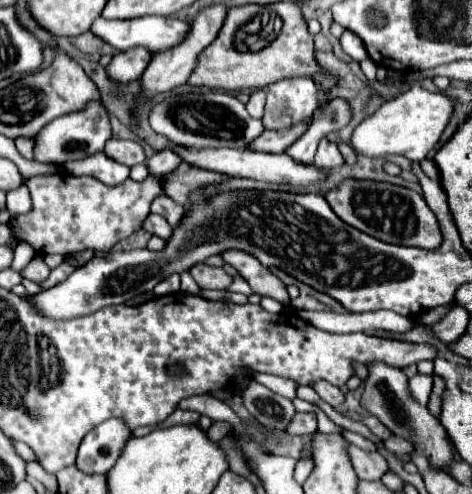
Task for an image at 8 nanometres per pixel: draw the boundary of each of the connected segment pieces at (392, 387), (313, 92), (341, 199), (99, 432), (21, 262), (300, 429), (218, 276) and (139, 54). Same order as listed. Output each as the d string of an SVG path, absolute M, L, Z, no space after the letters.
M373 364L369 368L369 378L365 380L365 392L361 398L361 406L365 406L373 416L377 416L395 436L407 438L409 442L413 442L417 446L417 450L421 450L429 462L435 468L443 468L451 462L451 442L447 438L445 428L441 426L441 422L437 422L427 408L419 406L407 390L407 376L403 374L403 370L391 368L387 364Z
M283 78L267 86L265 128L279 130L313 116L317 110L317 86L311 78Z
M347 178L337 188L329 190L325 194L325 200L345 224L387 244L417 248L439 248L441 244L441 230L437 218L423 200L423 196L417 194L415 190L395 186L389 182Z
M109 418L97 428L87 432L79 446L77 466L87 474L105 474L109 472L117 458L121 456L131 430L123 420Z
M19 242L17 248L15 248L15 256L13 256L13 264L11 266L15 268L15 272L21 272L31 262L33 256L35 256L35 250L29 244Z
M297 412L291 422L293 422L293 424L287 426L287 432L293 434L293 436L295 436L295 434L297 434L297 436L301 436L301 434L311 434L311 432L317 430L317 416L315 416L315 414L301 414L301 412Z
M207 264L193 266L189 274L199 284L199 288L211 288L211 290L227 290L233 280L227 272L223 272L223 268L213 268Z
M129 48L113 56L107 72L117 82L131 82L141 78L143 70L151 62L151 52L147 48Z

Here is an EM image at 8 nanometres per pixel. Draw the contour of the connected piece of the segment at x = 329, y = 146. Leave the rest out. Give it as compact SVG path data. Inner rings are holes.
M321 138L315 154L315 166L317 168L335 168L341 166L345 160L337 148L335 142L329 142L327 138Z

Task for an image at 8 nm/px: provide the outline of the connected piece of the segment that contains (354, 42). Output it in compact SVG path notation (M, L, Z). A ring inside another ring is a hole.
M349 30L343 32L343 36L341 36L341 46L343 46L343 50L345 50L353 60L357 60L357 62L363 62L363 60L367 58L365 44L363 44L353 32L349 32Z

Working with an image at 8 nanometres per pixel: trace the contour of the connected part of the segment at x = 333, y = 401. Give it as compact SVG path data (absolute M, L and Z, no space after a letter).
M325 380L313 382L311 388L313 388L327 404L331 404L331 406L339 406L339 404L343 402L343 392L341 392L337 386L333 386L333 384L325 382Z

